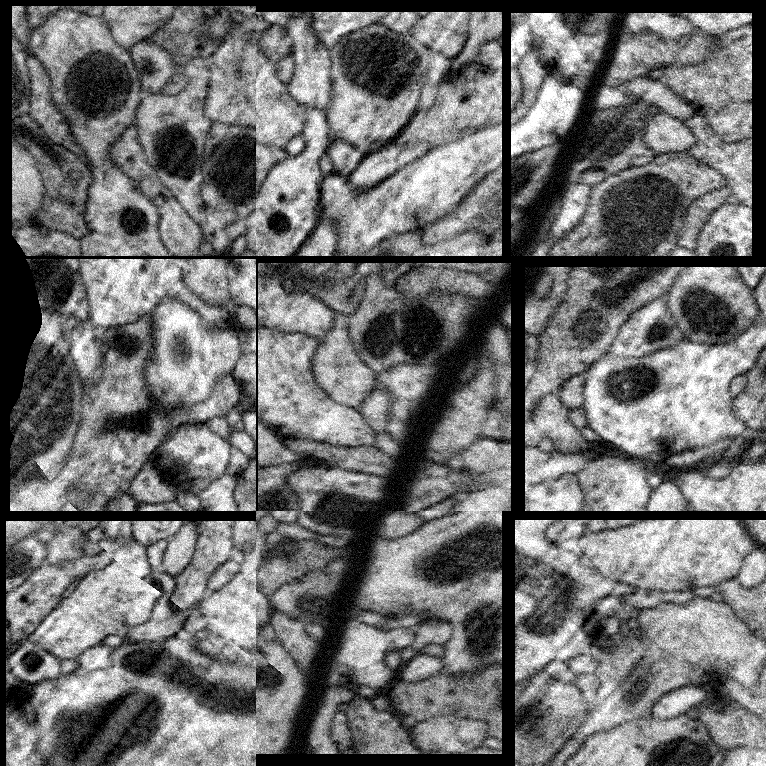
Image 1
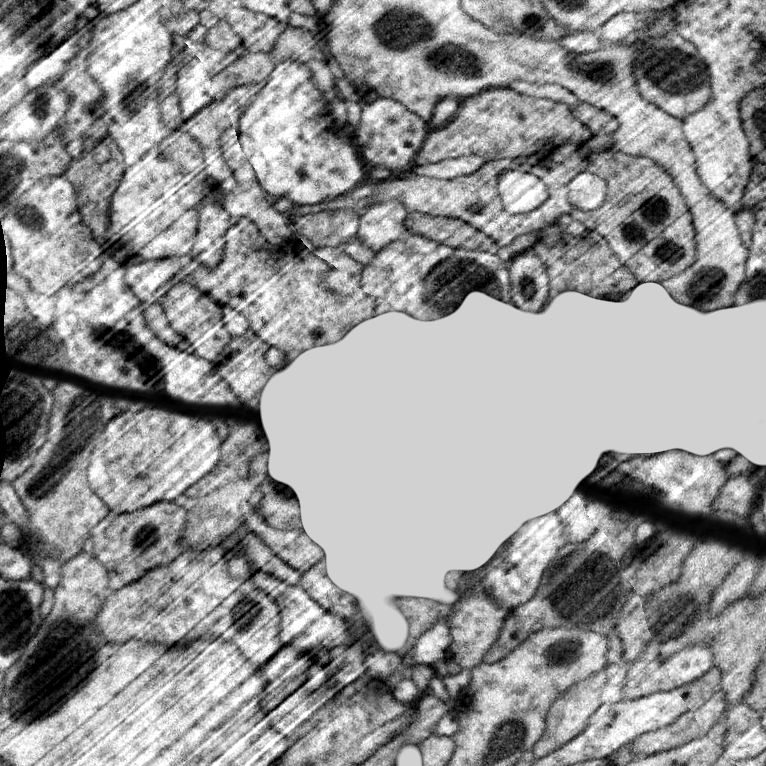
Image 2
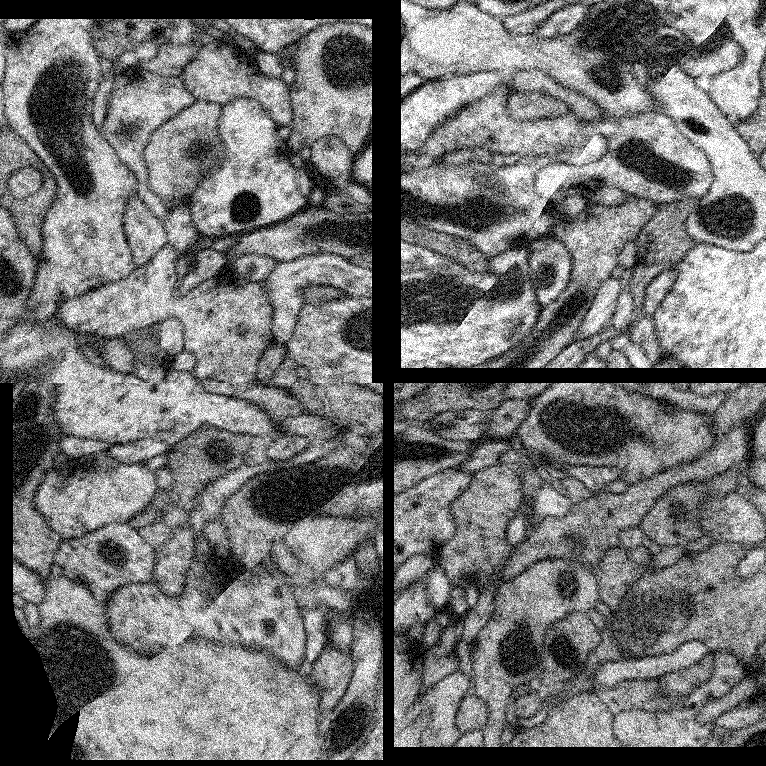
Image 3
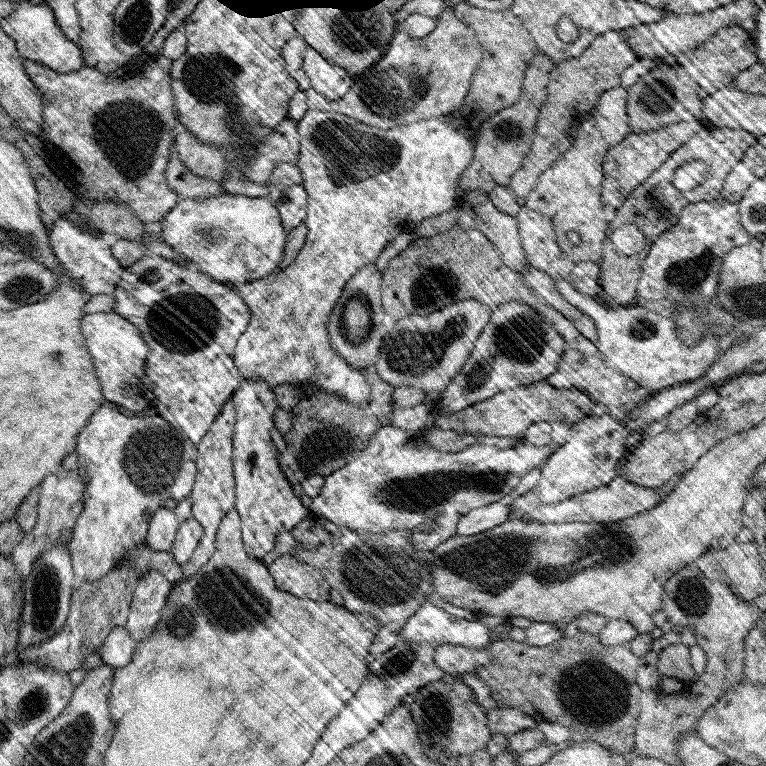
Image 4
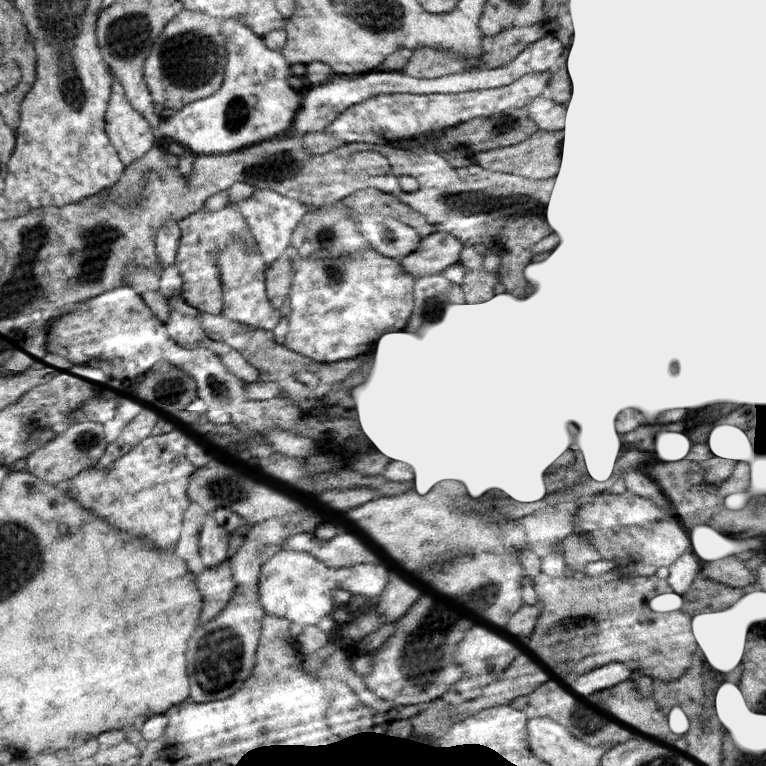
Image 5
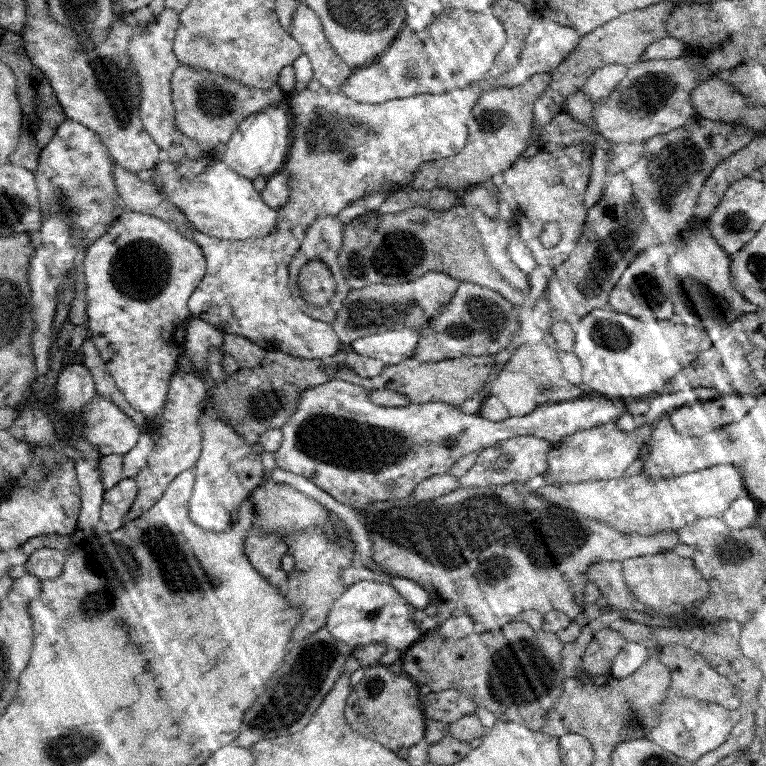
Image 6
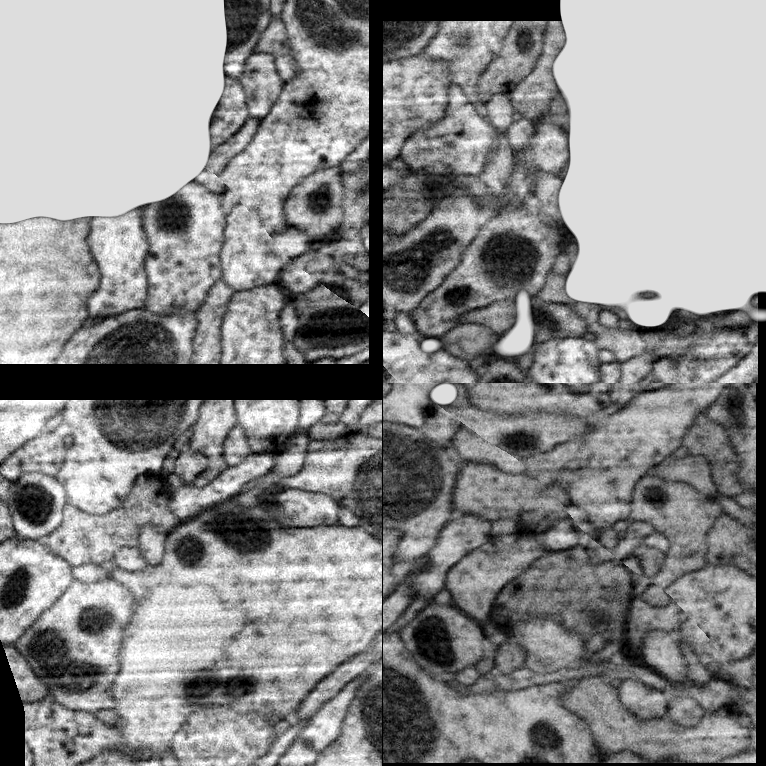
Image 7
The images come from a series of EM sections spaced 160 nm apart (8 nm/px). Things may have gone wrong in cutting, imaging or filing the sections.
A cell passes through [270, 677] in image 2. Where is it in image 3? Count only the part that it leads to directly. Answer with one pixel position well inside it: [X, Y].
[335, 674]

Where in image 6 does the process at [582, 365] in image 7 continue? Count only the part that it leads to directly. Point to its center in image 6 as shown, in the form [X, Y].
[517, 461]

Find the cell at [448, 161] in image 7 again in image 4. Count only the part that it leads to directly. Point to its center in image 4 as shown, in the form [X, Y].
[475, 210]

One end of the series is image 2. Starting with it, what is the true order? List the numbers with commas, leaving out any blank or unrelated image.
2, 3, 5, 1, 6, 4, 7

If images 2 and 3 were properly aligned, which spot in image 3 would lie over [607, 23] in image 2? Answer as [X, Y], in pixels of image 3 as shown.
[555, 6]

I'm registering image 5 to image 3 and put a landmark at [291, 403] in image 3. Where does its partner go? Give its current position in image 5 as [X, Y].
[226, 364]

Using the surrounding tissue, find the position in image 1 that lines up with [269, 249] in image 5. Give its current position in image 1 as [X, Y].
[317, 358]

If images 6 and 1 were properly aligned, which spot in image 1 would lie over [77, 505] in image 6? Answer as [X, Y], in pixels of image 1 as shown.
[139, 611]

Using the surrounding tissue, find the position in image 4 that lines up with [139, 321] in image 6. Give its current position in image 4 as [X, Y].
[185, 369]

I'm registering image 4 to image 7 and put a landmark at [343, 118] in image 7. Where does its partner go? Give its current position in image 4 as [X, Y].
[376, 236]

